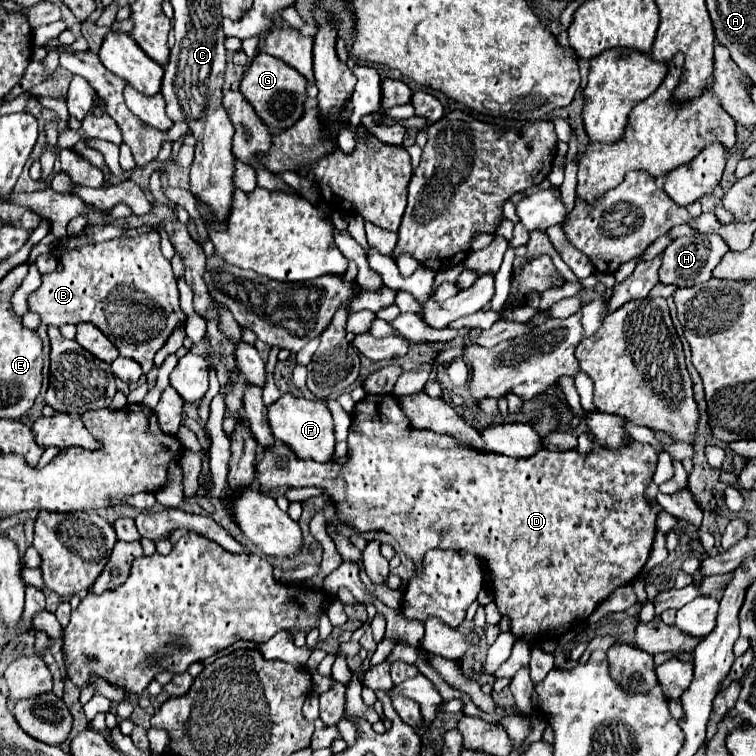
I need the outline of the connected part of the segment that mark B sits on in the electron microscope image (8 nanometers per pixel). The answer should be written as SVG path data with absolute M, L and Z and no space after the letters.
M144 232L134 238L114 238L102 244L88 244L80 250L68 252L60 260L64 264L62 272L52 272L42 276L42 286L30 296L30 310L40 314L42 324L62 326L62 324L82 324L90 322L120 350L120 356L132 358L142 366L142 372L152 370L154 354L166 344L170 334L186 324L186 314L178 302L176 278L172 264L160 252L160 234Z

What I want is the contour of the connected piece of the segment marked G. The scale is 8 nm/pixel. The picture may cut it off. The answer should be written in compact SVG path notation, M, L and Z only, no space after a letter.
M258 52L250 68L246 70L240 82L240 92L252 104L252 108L262 118L262 122L272 130L286 130L294 126L296 120L302 118L304 102L308 98L306 78L298 76L298 72L294 72L294 68L290 68L286 62L274 56L268 56L264 52Z

